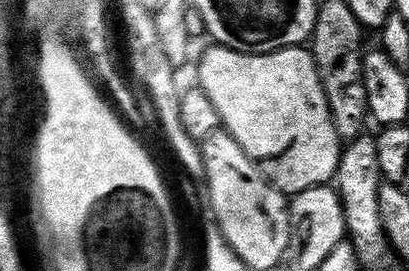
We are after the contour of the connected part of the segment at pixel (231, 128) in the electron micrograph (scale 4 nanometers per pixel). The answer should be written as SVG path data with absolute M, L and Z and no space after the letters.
M221 44L211 45L211 50L206 50L202 54L202 59L198 62L197 85L201 87L208 100L215 106L221 125L226 133L231 134L244 148L244 152L256 162L258 170L272 185L287 196L299 194L304 188L312 188L329 183L338 173L338 159L340 157L340 139L334 127L334 117L330 114L330 105L326 102L326 93L322 87L322 82L318 78L318 67L314 65L314 55L309 49L286 46L283 50L273 50L271 54L245 54L239 50L229 50L227 46Z

